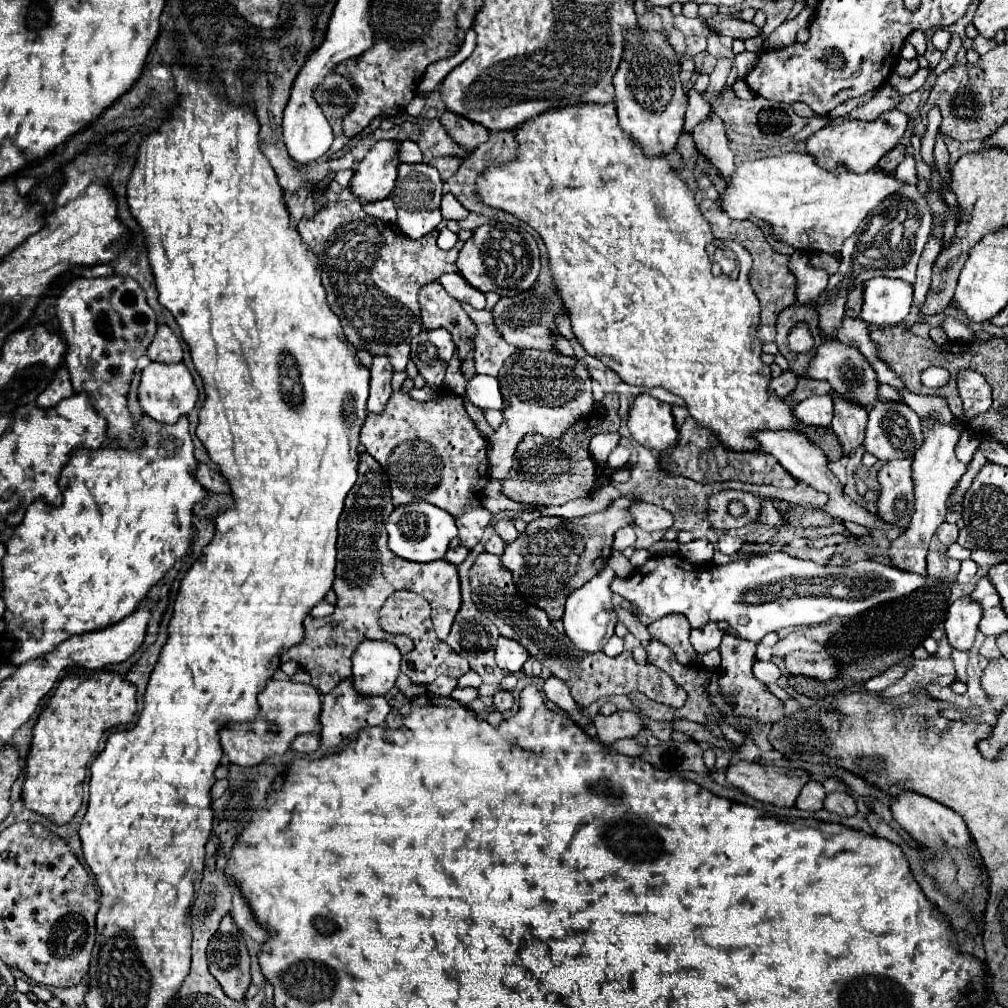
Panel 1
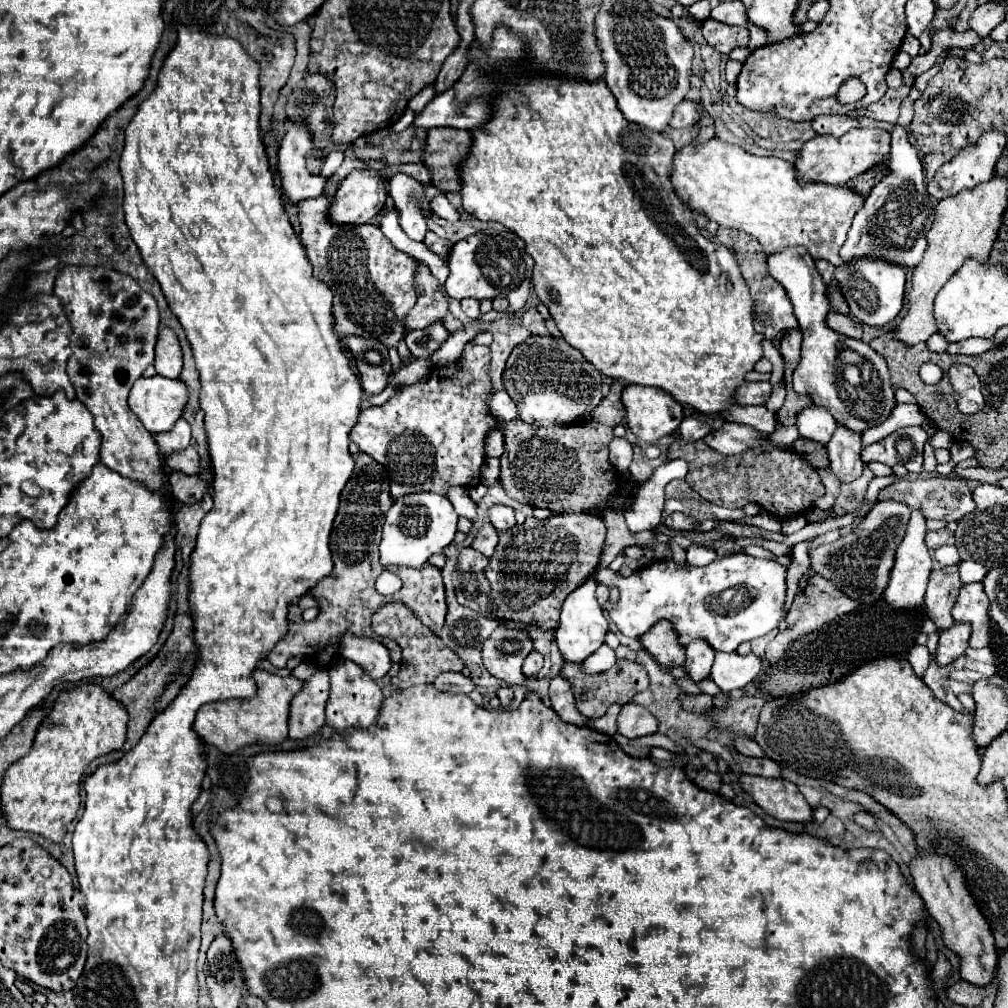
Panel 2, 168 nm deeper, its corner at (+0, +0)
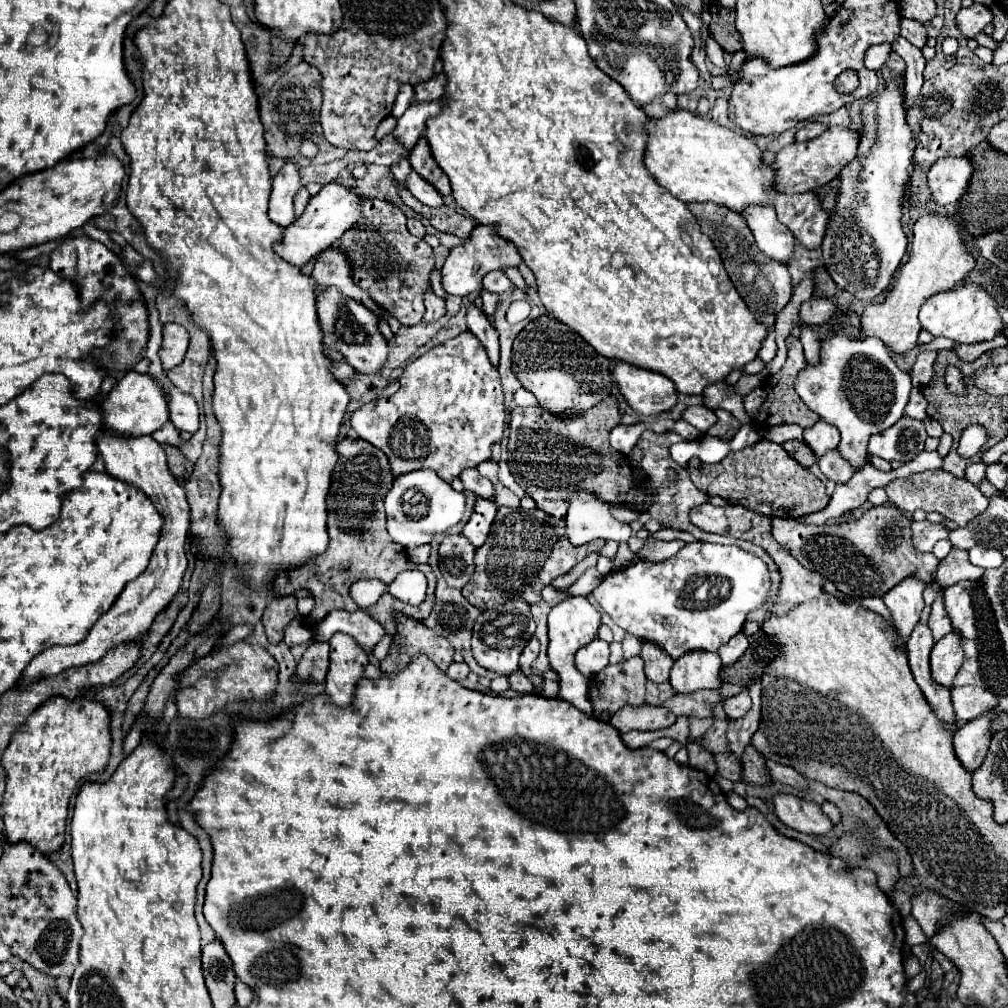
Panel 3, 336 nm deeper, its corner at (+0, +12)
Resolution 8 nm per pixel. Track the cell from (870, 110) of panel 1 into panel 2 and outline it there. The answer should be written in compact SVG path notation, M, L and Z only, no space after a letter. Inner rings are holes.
M822 115L822 117L814 117L812 121L812 127L818 135L834 135L834 137L840 137L844 133L848 133L850 129L854 127L860 127L860 119L856 121L850 121L848 115Z

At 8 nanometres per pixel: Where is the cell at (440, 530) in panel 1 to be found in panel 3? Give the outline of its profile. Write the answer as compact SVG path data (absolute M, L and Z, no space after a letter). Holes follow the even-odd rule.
M418 469L414 473L404 473L394 477L392 489L384 497L388 533L394 543L404 549L414 549L432 541L434 535L444 533L454 527L464 513L464 493L454 491L446 481L442 481L432 469Z

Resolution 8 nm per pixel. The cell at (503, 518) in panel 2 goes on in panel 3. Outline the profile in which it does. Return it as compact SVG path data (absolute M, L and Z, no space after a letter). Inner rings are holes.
M464 469L460 473L460 481L462 481L462 485L464 485L466 491L472 491L472 493L484 497L484 499L492 499L494 497L492 483L486 477L482 477L478 473L478 469Z

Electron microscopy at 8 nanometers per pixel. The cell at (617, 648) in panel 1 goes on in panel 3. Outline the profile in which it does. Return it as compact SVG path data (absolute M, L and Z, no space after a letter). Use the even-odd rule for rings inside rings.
M594 639L592 643L584 645L576 653L576 667L582 675L586 675L590 679L608 665L608 655L610 655L608 643L602 639Z

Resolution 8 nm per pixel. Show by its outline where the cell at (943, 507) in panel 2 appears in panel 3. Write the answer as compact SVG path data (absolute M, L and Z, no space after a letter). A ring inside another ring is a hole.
M942 469L922 471L922 473L910 475L910 477L904 477L904 479L896 479L886 485L886 493L888 493L890 501L894 505L898 505L898 509L906 509L906 511L922 509L926 513L934 511L934 513L940 513L942 517L950 519L958 527L964 527L970 519L978 517L978 513L984 513L988 509L988 499L982 495L982 491L976 485L968 483L966 479L958 479Z

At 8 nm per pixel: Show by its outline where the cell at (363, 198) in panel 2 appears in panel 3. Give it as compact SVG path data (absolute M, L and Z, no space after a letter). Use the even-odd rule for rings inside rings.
M328 183L320 189L316 197L310 199L304 213L290 227L282 231L282 239L274 243L274 251L282 259L290 261L290 265L304 267L308 261L316 259L318 253L332 247L342 237L342 233L348 231L360 217L362 217L362 205L356 191L338 183Z

